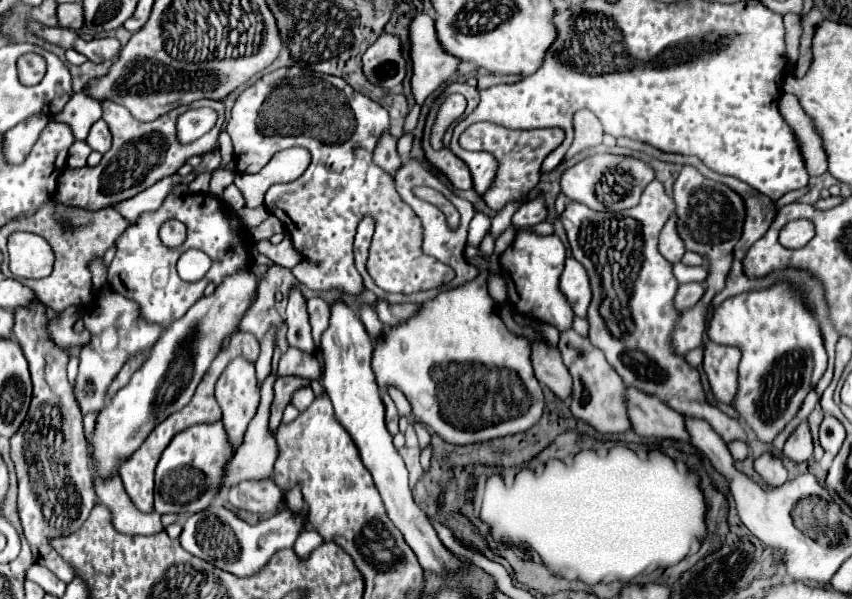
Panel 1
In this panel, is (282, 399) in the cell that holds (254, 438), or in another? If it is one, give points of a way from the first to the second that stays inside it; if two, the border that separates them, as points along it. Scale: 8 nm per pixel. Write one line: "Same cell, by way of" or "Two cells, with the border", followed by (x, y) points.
Two cells, with the border (275, 431), (270, 428), (269, 419), (270, 408), (275, 396), (274, 384), (276, 383), (276, 380), (279, 377)

